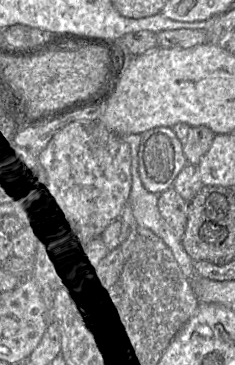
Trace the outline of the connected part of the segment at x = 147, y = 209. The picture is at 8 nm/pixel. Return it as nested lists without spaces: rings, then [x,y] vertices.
[[[140,134],[122,135],[122,139],[129,145],[131,157],[131,190],[128,205],[131,206],[133,215],[139,227],[151,230],[160,237],[170,248],[175,260],[183,274],[189,278],[194,276],[193,260],[187,254],[158,209],[158,196],[145,189],[138,172],[138,148],[141,141]]]

